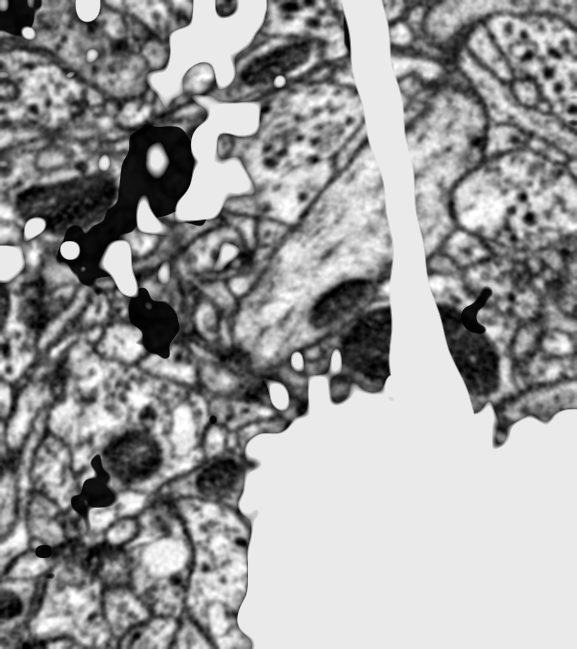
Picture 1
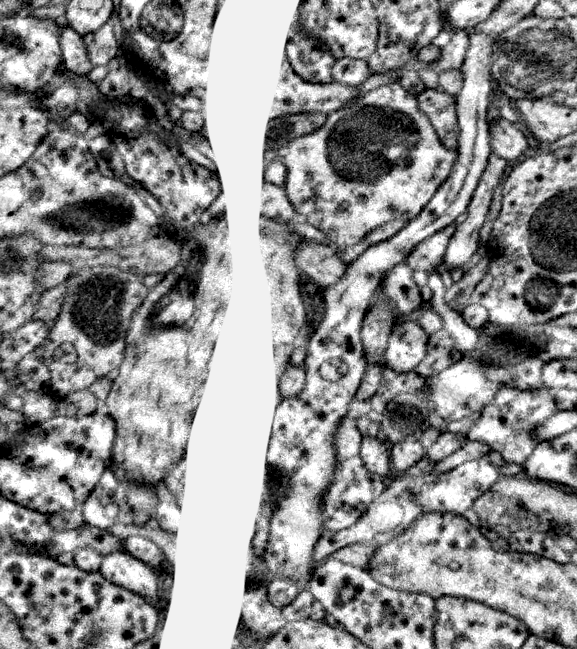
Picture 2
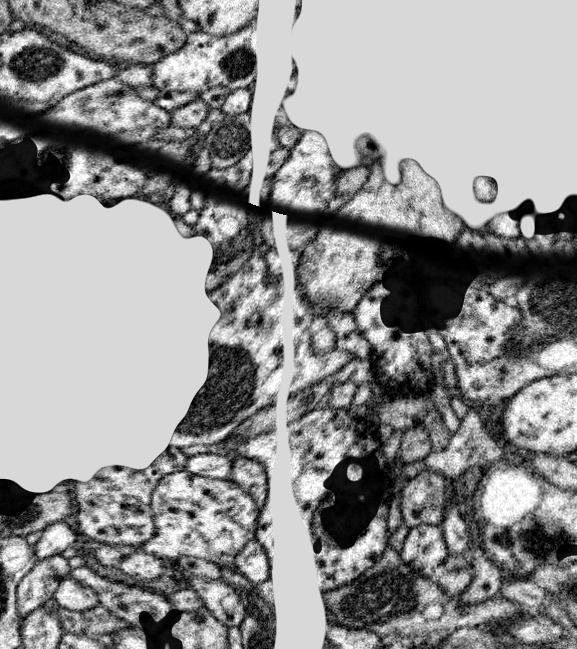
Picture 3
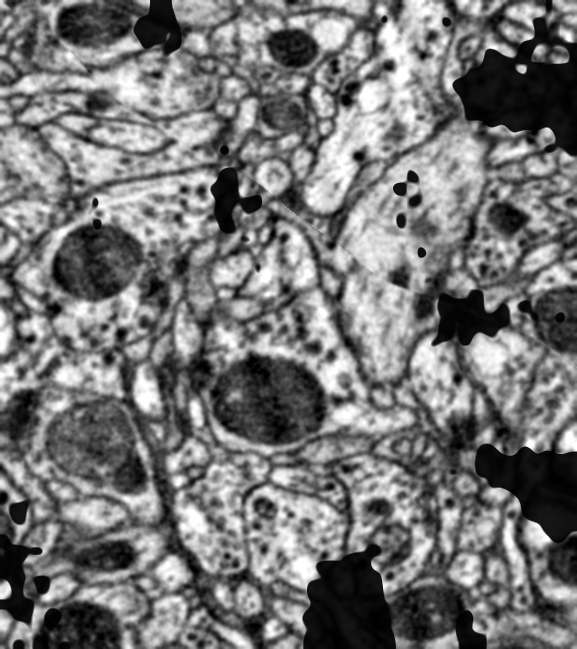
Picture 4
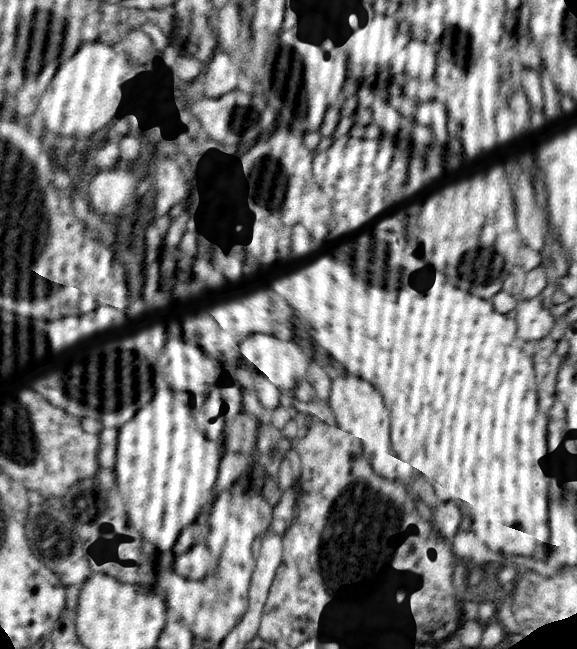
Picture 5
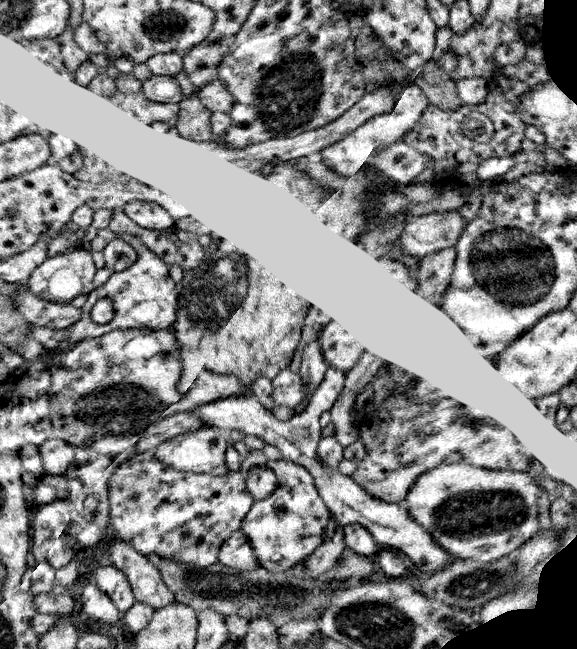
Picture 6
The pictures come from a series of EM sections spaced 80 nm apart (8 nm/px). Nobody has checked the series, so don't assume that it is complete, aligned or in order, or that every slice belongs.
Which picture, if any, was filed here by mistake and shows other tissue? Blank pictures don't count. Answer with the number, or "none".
5

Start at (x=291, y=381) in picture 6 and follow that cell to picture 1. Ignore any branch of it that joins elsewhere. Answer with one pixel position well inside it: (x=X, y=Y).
(x=122, y=430)

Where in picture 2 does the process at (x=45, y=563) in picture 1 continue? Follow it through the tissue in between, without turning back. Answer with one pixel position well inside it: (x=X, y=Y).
(x=477, y=5)

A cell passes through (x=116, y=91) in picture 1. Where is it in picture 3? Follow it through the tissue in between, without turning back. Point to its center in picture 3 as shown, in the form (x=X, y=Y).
(x=122, y=35)

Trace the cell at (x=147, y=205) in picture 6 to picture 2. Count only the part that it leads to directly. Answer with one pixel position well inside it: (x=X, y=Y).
(x=407, y=346)

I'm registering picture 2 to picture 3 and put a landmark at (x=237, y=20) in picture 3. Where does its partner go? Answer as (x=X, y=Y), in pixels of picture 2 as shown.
(x=422, y=532)

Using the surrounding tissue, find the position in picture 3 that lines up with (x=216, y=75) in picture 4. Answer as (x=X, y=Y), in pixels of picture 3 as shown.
(x=163, y=108)

